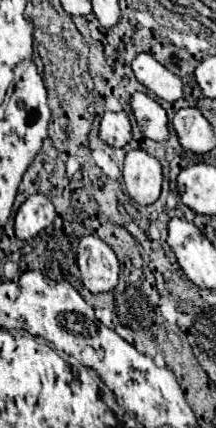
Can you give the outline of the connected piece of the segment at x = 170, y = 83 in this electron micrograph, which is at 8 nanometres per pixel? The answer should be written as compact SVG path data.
M139 53L133 63L131 69L137 77L139 83L143 83L147 87L147 91L163 101L177 101L179 97L183 97L183 83L177 75L173 75L171 71L167 71L157 59L153 59L147 53Z

